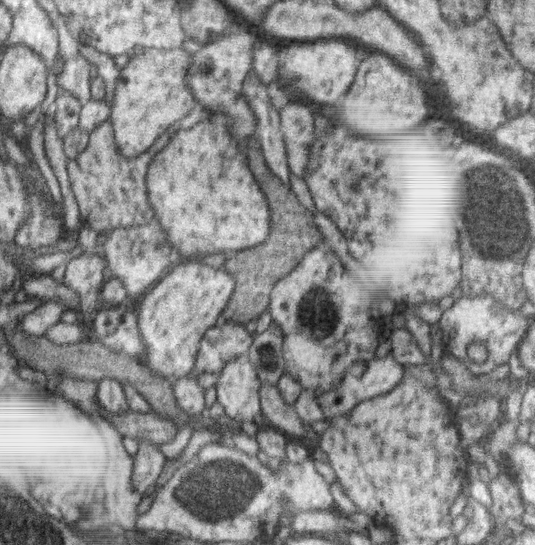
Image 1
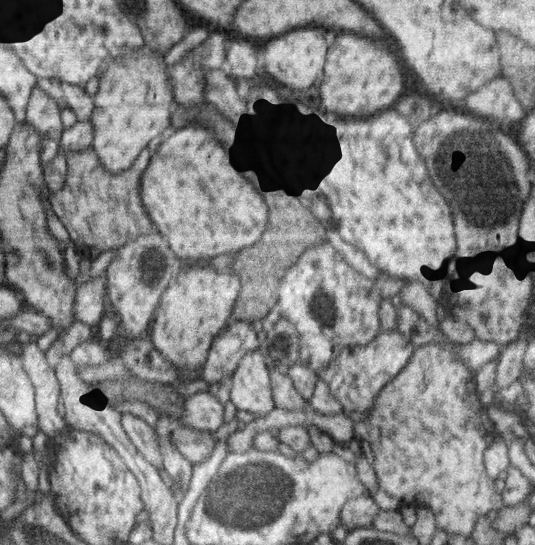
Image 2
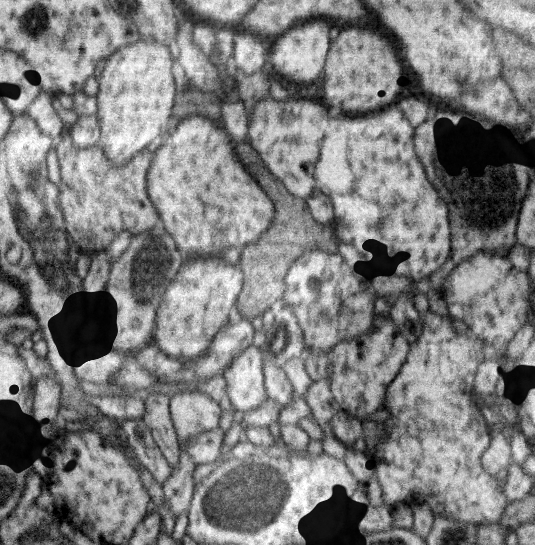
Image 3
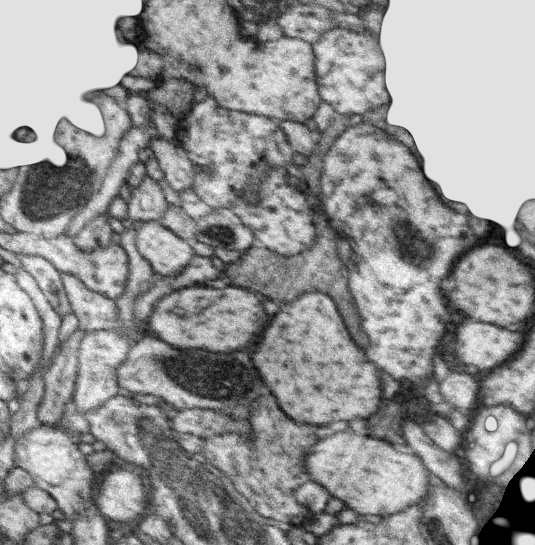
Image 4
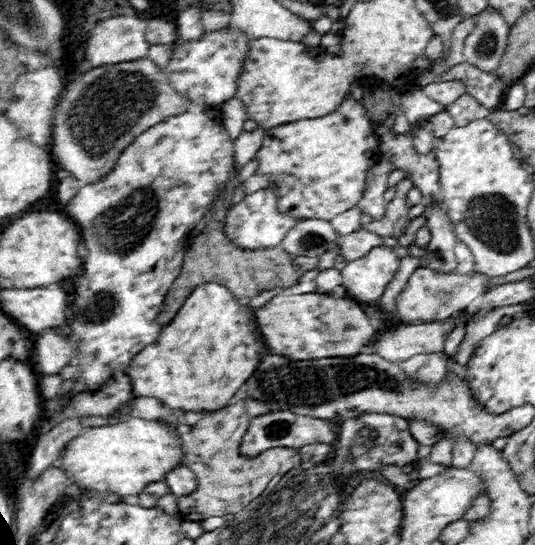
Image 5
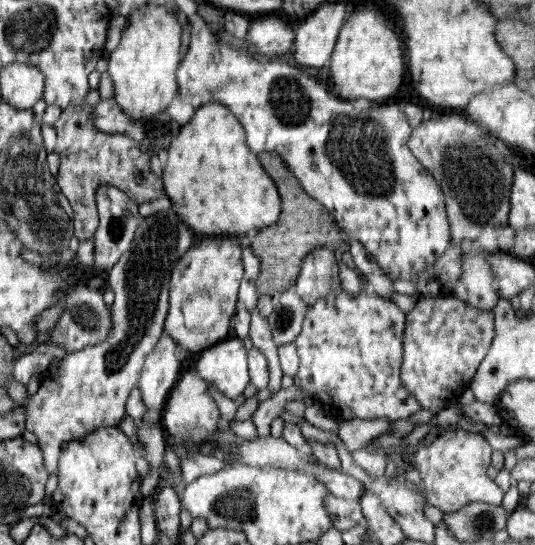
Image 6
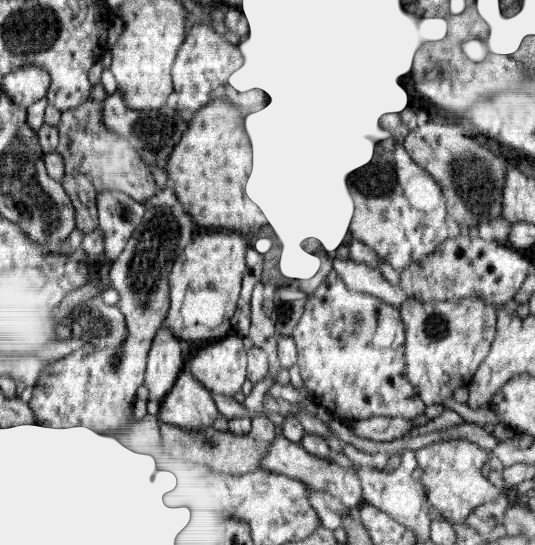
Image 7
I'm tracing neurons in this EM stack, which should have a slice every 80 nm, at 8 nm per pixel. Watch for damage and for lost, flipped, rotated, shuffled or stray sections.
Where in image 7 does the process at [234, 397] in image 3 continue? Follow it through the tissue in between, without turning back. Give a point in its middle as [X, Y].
[222, 367]

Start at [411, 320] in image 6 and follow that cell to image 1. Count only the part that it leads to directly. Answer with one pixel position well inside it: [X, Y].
[399, 458]

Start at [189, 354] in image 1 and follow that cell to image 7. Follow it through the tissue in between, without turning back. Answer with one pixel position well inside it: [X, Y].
[205, 286]

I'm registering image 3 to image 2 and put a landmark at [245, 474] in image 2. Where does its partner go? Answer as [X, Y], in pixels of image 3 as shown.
[246, 474]

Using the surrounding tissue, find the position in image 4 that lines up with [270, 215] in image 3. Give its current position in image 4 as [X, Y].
[318, 298]

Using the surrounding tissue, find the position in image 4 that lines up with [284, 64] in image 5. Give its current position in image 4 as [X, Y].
[282, 64]

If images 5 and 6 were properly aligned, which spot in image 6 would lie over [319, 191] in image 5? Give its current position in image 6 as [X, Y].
[327, 348]

